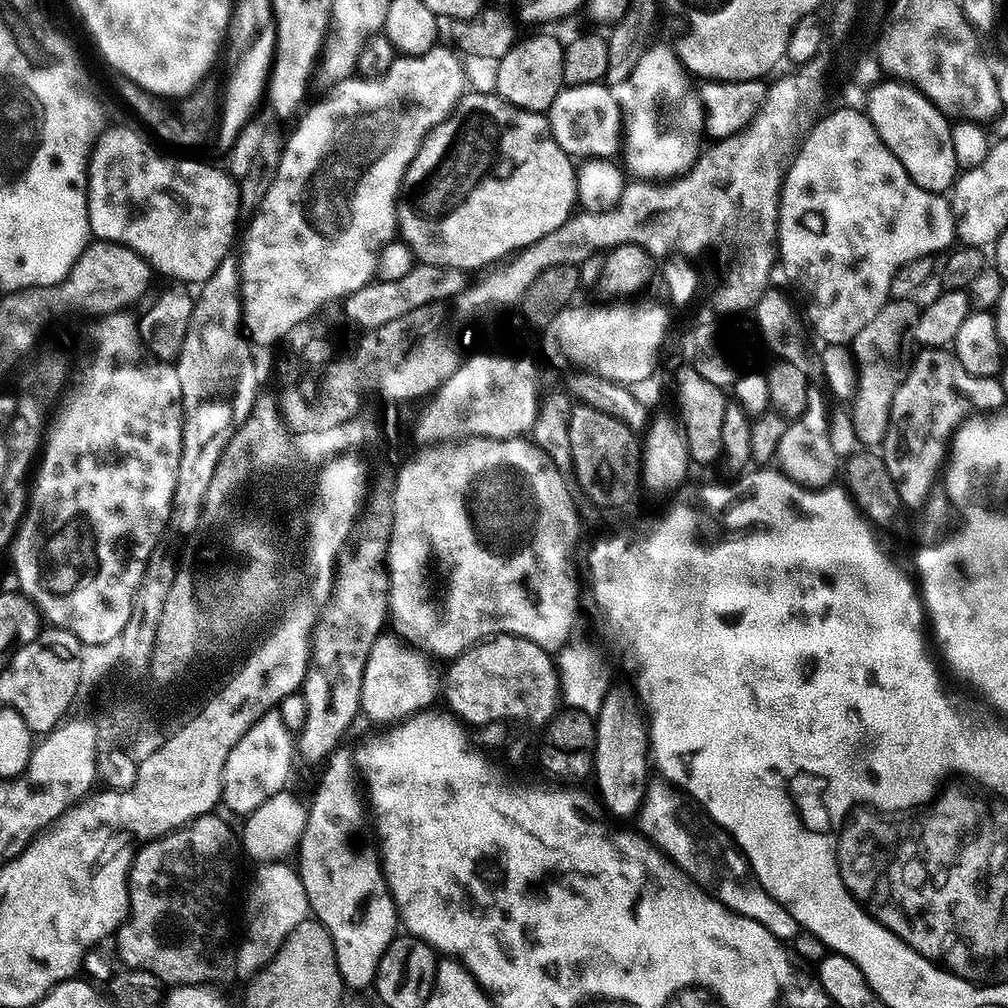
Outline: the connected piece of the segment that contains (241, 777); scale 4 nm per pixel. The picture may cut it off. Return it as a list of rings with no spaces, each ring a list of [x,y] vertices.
[[[279,711],[268,712],[256,725],[230,750],[230,758],[226,758],[226,766],[222,774],[220,794],[223,807],[232,812],[247,814],[258,810],[266,798],[285,791],[288,775],[292,772],[292,754],[294,758],[294,736],[280,717]]]

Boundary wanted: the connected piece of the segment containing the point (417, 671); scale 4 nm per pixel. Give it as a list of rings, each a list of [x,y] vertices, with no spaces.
[[[400,638],[392,640],[389,644],[377,642],[370,652],[370,658],[364,671],[364,682],[362,684],[362,694],[360,695],[360,707],[363,715],[369,716],[372,720],[388,720],[384,722],[398,722],[421,710],[427,709],[428,704],[435,696],[438,696],[438,688],[432,685],[432,672],[428,669],[428,664],[424,660],[404,660],[405,641]]]

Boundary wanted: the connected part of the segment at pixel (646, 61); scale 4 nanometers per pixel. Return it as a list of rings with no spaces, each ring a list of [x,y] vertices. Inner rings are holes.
[[[664,44],[645,47],[634,70],[621,84],[615,85],[614,93],[620,105],[622,121],[623,163],[627,171],[644,182],[667,182],[691,171],[706,144],[706,101],[696,89],[697,81],[676,57],[675,51]]]

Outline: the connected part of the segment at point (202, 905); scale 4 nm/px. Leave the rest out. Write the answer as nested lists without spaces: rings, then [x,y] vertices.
[[[217,814],[199,816],[190,824],[169,832],[159,840],[137,847],[128,872],[128,919],[115,933],[116,948],[130,968],[142,968],[168,986],[216,986],[219,980],[233,975],[236,967],[232,920],[228,917],[228,899],[236,876],[238,840],[234,828]]]

